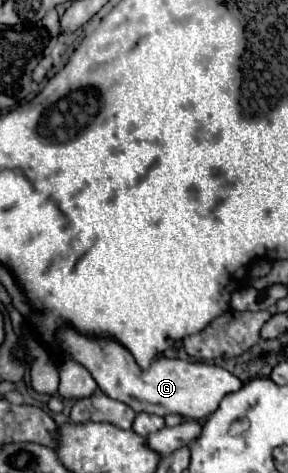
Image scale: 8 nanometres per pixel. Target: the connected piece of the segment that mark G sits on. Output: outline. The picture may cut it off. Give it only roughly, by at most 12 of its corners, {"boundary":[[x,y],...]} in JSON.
{"boundary":[[55,332],[109,398],[199,420],[241,380],[159,356],[143,370],[113,338]]}

